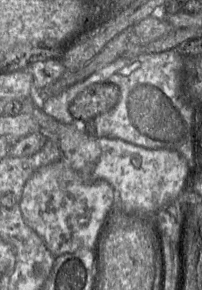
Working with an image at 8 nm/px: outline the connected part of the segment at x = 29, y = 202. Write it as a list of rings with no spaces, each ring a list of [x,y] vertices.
[[[63,159],[41,167],[27,180],[18,205],[25,223],[43,239],[55,258],[81,247],[93,253],[102,227],[117,210],[116,194],[107,181],[85,183]]]

